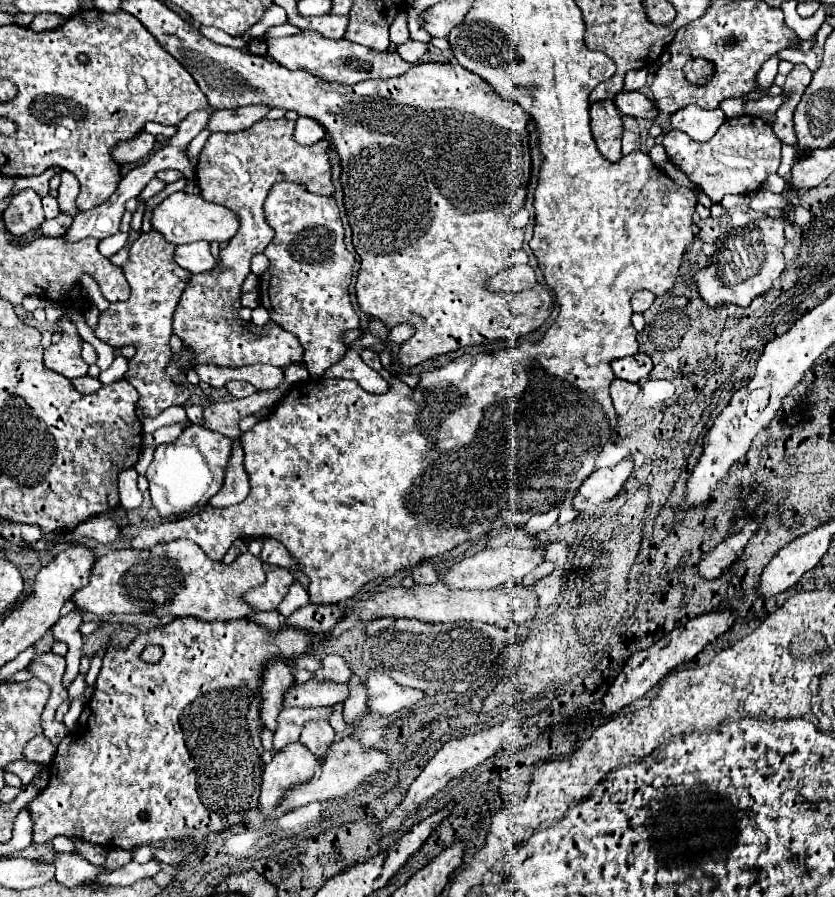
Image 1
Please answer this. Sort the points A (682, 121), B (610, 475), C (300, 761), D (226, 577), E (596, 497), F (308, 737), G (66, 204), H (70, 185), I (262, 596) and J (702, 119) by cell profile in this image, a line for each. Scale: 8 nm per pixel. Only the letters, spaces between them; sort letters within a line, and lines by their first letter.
A J
B E
C
D
F
G H
I

